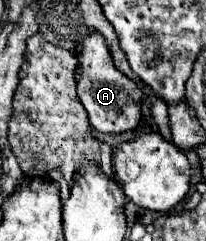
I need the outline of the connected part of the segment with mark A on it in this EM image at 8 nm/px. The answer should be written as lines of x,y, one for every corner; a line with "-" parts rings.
91,32
83,42
79,42
75,56
79,60
79,70
75,74
77,96
89,114
91,126
105,134
123,134
135,130
141,122
143,90
139,90
131,78
115,68
105,38
99,32

